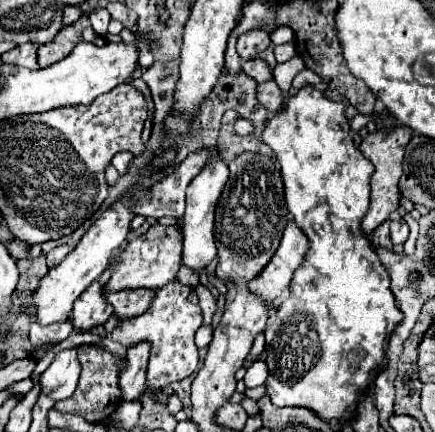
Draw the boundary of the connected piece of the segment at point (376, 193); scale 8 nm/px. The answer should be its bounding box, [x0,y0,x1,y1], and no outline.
[361,125,413,235]

